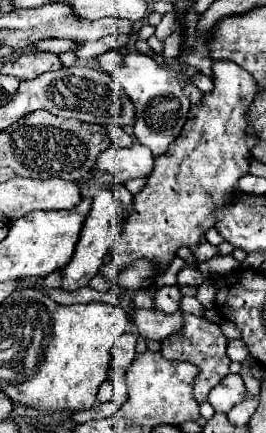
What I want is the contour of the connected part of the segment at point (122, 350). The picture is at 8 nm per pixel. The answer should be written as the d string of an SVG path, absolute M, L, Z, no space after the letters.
M125 333L119 337L119 341L115 343L115 347L111 349L111 365L113 367L121 367L127 369L133 363L135 357L135 341L137 337L133 333Z

